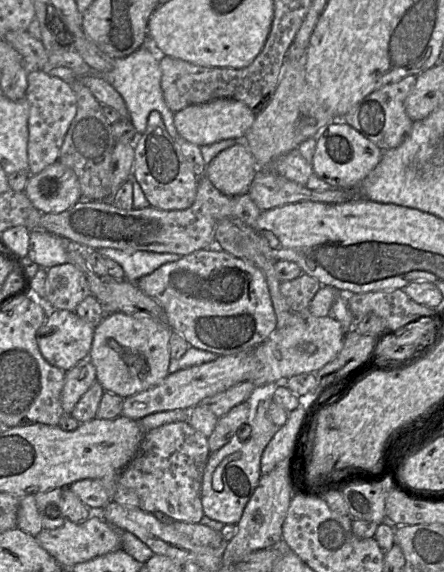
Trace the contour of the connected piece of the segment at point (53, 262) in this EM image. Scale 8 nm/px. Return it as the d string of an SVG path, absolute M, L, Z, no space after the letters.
M46 230L30 231L28 257L46 270L53 266L69 263L68 242Z

